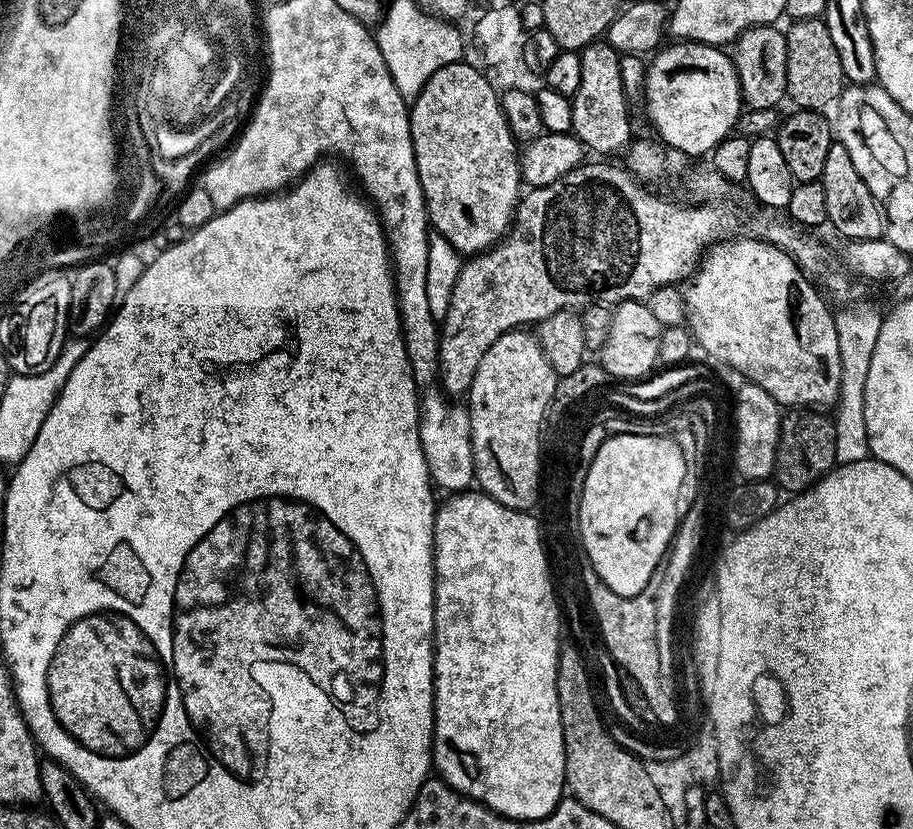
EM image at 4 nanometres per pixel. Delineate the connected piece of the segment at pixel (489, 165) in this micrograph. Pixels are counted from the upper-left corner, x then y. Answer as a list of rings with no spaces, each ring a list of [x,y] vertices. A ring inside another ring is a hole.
[[[465,62],[442,66],[442,70],[435,72],[411,101],[410,111],[408,113],[416,169],[418,170],[420,185],[424,191],[424,203],[428,206],[428,219],[431,227],[435,231],[442,233],[462,254],[472,254],[477,250],[489,249],[497,239],[497,237],[495,238],[496,232],[502,231],[507,226],[508,219],[511,218],[512,212],[514,216],[514,209],[518,204],[518,195],[516,196],[516,184],[518,185],[518,156],[516,151],[518,144],[512,132],[508,129],[508,124],[504,121],[504,116],[500,112],[500,100],[497,89],[492,89],[492,84],[487,79],[491,80],[479,67]]]

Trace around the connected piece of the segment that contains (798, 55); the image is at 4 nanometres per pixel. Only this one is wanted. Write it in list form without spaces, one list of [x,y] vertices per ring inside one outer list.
[[[823,19],[792,20],[784,32],[786,40],[786,86],[787,99],[793,100],[795,107],[800,110],[824,110],[824,107],[835,105],[840,92],[846,86],[842,62],[838,62],[838,50],[830,39],[830,30]]]

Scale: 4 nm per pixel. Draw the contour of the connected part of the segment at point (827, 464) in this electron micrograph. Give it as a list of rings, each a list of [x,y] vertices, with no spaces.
[[[796,406],[785,411],[780,417],[780,427],[776,438],[776,466],[774,480],[788,494],[799,494],[816,483],[820,477],[837,467],[834,454],[836,425],[831,415],[823,416],[823,411],[808,406]]]

